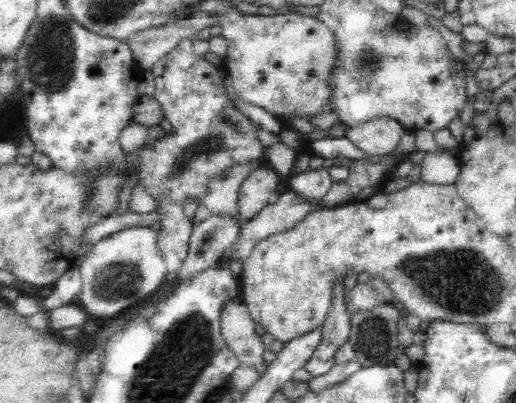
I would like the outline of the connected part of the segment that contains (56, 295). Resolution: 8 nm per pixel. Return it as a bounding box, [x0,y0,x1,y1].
[39,264,82,312]

